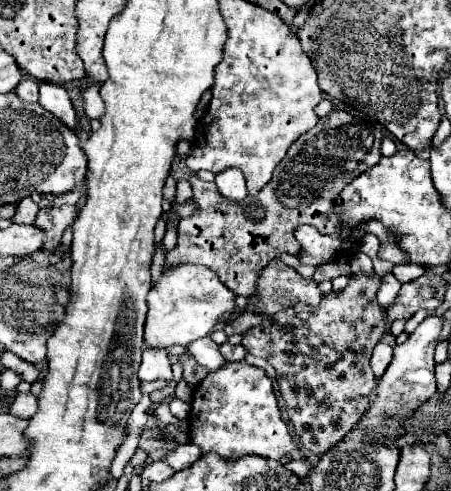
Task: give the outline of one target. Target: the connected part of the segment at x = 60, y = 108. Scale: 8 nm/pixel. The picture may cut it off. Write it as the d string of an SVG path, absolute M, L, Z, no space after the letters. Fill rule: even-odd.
M41 83L39 85L39 105L61 119L71 131L77 133L77 115L73 105L69 105L69 95L61 85Z

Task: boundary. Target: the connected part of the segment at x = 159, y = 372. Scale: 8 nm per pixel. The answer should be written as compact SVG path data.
M143 349L143 363L139 367L139 381L157 381L171 379L171 363L167 349Z

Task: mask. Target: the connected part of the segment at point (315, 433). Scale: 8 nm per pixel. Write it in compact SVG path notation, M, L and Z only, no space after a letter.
M377 275L349 277L347 287L341 293L327 293L317 309L309 305L295 305L283 309L243 335L241 345L245 347L245 351L267 359L267 363L275 369L277 389L285 399L289 423L293 425L299 443L311 455L323 455L341 437L345 437L345 433L353 429L353 425L361 419L361 413L365 413L365 403L369 403L369 397L373 397L377 381L369 367L369 359L375 343L387 331L385 311L377 305L375 299L379 285L381 277Z

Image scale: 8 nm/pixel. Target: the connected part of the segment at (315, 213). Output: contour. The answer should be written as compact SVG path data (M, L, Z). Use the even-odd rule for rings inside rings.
M331 111L327 117L319 119L319 123L311 131L301 135L291 145L285 159L273 171L271 181L257 195L247 195L243 201L231 201L219 193L215 183L207 183L201 181L197 175L191 175L189 183L193 187L193 201L197 205L197 213L179 221L179 243L167 253L165 267L177 265L179 261L193 261L213 269L235 295L253 295L257 291L257 279L271 259L281 253L297 255L297 245L293 237L295 227L309 223L321 233L335 233L337 229L341 229L339 217L331 215L333 201L349 181L353 181L357 175L367 171L381 159L381 137L383 133L377 127L361 127L361 121L357 121L347 111Z

